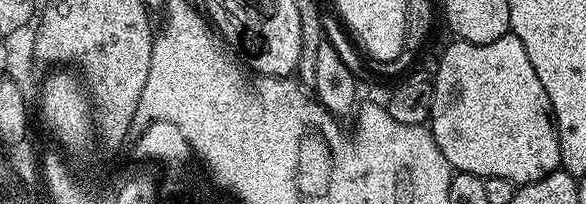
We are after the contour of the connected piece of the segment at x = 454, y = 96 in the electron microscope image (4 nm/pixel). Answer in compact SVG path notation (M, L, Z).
M509 31L494 43L470 43L459 39L453 40L453 45L448 45L444 49L444 54L440 57L440 66L436 69L436 77L432 81L432 116L430 118L430 128L432 137L438 143L442 155L452 164L453 170L461 173L473 173L475 177L497 177L498 179L510 179L517 187L528 185L532 181L541 181L546 175L557 172L560 169L560 140L556 130L556 120L550 107L550 95L546 95L546 87L538 79L538 74L530 64L530 55L526 55L526 47L522 47L522 39Z

